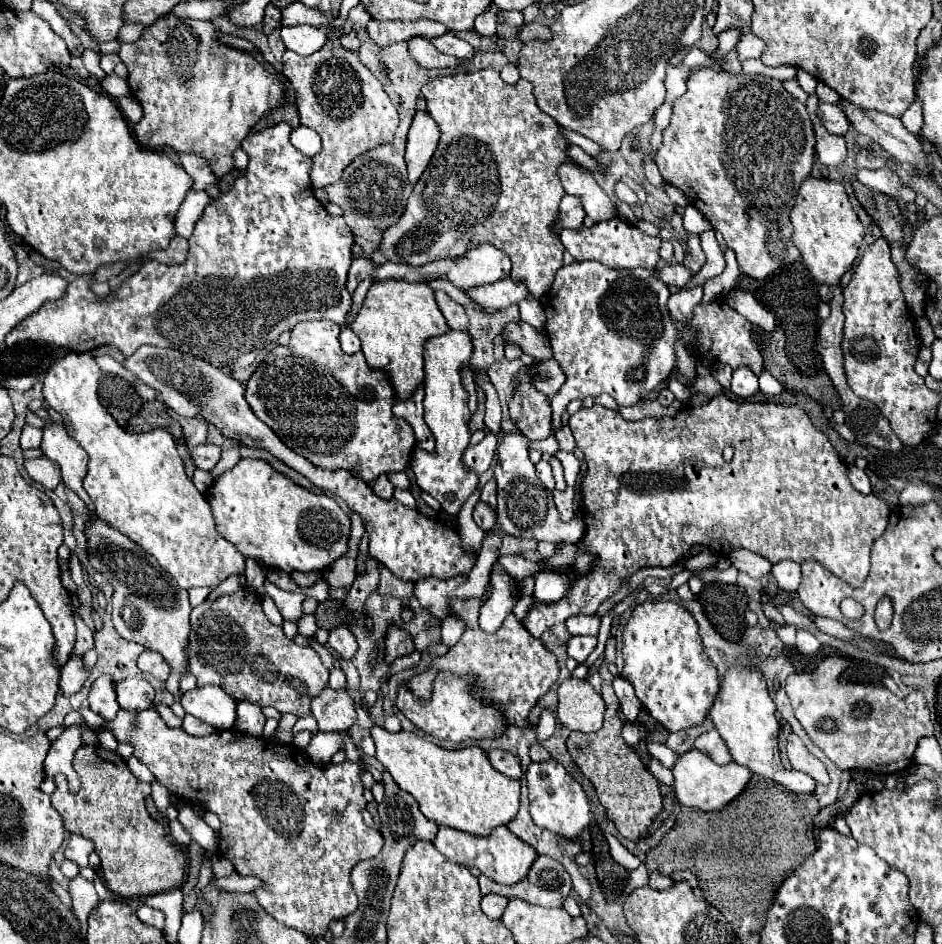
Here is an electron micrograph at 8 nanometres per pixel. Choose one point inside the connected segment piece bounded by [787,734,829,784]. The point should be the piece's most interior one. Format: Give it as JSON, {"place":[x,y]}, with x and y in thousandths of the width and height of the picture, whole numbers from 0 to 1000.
{"place":[850,804]}

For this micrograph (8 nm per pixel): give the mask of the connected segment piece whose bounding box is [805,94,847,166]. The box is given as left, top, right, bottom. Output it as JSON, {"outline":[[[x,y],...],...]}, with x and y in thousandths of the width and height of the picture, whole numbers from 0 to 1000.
{"outline":[[[861,100],[855,112],[857,112],[859,125],[861,125],[861,129],[863,129],[863,138],[865,138],[865,157],[867,157],[869,172],[872,172],[874,176],[889,176],[889,174],[895,174],[895,172],[899,169],[897,146],[880,142],[880,140],[876,138],[876,133],[872,131],[872,125],[867,123],[867,112],[869,112],[867,100]]]}

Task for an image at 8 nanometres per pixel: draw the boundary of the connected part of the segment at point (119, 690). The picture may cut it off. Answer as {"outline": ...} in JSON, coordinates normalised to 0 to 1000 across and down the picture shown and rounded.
{"outline":[[[141,716],[141,718],[126,720],[122,725],[122,735],[124,735],[124,744],[131,752],[145,754],[145,752],[154,752],[154,750],[162,748],[165,731],[152,716]]]}

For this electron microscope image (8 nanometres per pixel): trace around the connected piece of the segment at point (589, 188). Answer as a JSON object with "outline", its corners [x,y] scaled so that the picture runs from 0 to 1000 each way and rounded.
{"outline":[[[598,174],[593,186],[600,199],[600,206],[613,208],[625,231],[630,231],[632,235],[640,235],[655,229],[651,214],[640,203],[640,199],[630,191],[623,178],[621,182],[617,182],[615,174]]]}

